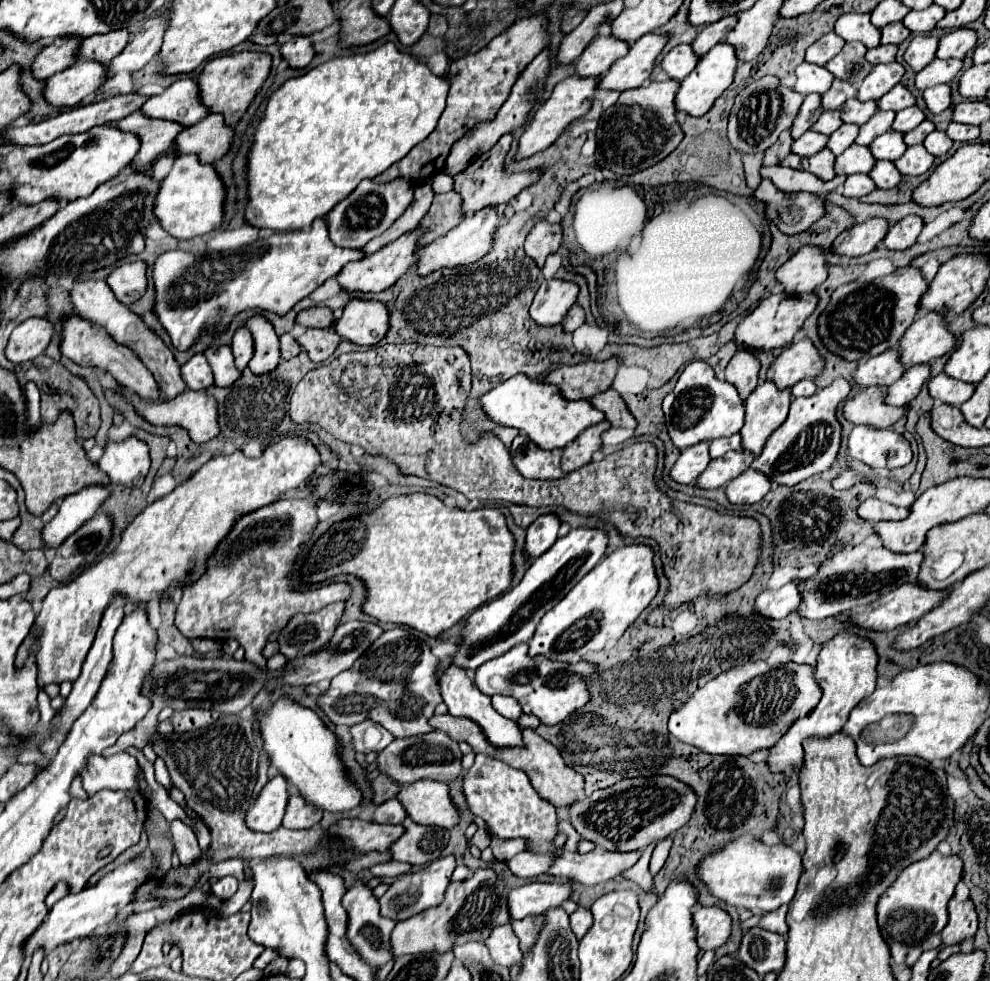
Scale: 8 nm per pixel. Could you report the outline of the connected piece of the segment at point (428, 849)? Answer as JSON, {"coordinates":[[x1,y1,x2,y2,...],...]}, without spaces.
{"coordinates":[[410,817,402,823,406,827,404,835,390,847,394,861,406,861,414,865,426,865,440,857,448,845,450,833,442,827,416,825]]}

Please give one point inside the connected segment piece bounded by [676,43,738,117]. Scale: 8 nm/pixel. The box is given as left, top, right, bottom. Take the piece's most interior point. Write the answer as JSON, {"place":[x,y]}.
{"place":[714,73]}

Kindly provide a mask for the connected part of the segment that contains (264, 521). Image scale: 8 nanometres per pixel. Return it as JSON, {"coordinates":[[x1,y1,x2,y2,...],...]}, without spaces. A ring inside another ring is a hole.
{"coordinates":[[310,499,274,501,272,505,240,517,228,537,220,541,216,553,208,559,204,577,184,587,176,607,176,625,180,633,188,639,236,639,246,649,246,659,258,669,266,669,267,658,262,655,262,649,276,629,288,625,292,615,300,611,318,613,328,603,348,601,352,587,344,581,324,583,306,593,292,587,294,563,302,545,312,537,312,523,318,523,318,517]]}

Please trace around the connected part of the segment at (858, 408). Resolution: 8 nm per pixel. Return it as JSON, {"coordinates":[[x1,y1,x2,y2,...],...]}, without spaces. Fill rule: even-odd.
{"coordinates":[[872,385,860,391,854,399,850,399,844,405,846,419,850,419,854,425,892,427,898,419,902,419,908,413,910,407,884,405,884,393,888,393,888,387,880,387,880,385]]}

